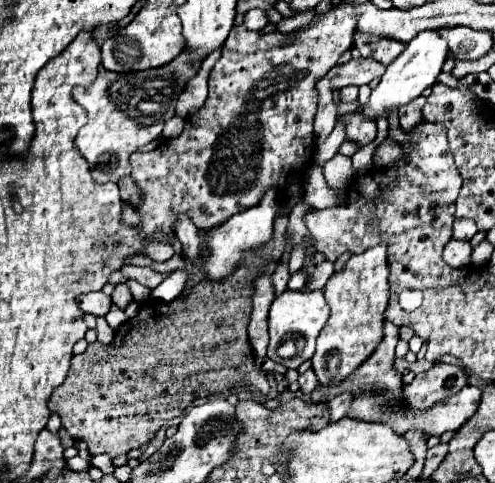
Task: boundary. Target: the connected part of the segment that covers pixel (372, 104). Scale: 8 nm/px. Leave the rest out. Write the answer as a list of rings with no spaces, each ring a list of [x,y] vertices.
[[[438,30],[420,32],[416,38],[412,38],[412,42],[408,42],[406,50],[388,66],[380,84],[372,90],[368,106],[364,106],[360,112],[368,118],[376,118],[378,114],[388,116],[390,110],[396,110],[396,108],[412,102],[414,98],[418,98],[422,94],[424,88],[434,86],[436,76],[440,74],[442,64],[448,58],[448,54],[450,54],[448,42],[444,42],[444,38],[440,38]]]

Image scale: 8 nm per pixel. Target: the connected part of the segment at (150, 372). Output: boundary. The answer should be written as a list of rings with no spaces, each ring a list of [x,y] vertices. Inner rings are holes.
[[[288,198],[278,208],[270,242],[264,244],[260,250],[244,254],[240,266],[230,278],[214,284],[202,282],[184,300],[178,298],[170,304],[150,300],[148,304],[142,304],[140,312],[122,328],[118,328],[116,338],[110,346],[102,346],[96,342],[90,344],[84,354],[72,358],[70,372],[64,384],[52,392],[48,408],[62,418],[62,426],[72,438],[84,440],[88,444],[90,454],[120,456],[132,448],[142,448],[156,436],[162,426],[166,426],[168,420],[180,416],[184,408],[188,408],[194,400],[208,398],[216,392],[226,392],[238,386],[260,390],[260,382],[268,382],[264,370],[256,374],[258,366],[240,366],[240,362],[248,362],[248,350],[252,350],[248,342],[248,322],[254,294],[252,280],[260,274],[262,266],[268,260],[278,260],[284,254],[288,210],[292,210],[292,198]]]

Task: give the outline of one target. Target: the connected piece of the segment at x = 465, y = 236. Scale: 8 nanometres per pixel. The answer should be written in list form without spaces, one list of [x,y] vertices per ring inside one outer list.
[[[470,218],[454,220],[454,238],[456,240],[470,240],[476,232],[478,232],[478,228]]]

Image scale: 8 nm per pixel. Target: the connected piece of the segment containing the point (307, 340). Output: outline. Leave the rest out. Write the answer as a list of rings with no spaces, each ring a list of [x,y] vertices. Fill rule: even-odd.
[[[286,290],[280,296],[276,296],[276,300],[272,302],[270,308],[270,318],[268,318],[268,330],[270,330],[270,344],[268,344],[268,358],[286,366],[286,368],[298,368],[300,364],[304,364],[306,360],[312,358],[314,354],[314,346],[316,346],[316,338],[320,334],[320,330],[324,328],[324,324],[328,322],[328,314],[330,314],[330,306],[324,300],[322,290],[316,292],[292,292]],[[286,338],[300,338],[298,342],[298,354],[290,360],[284,360],[278,356],[276,348],[286,340]]]

